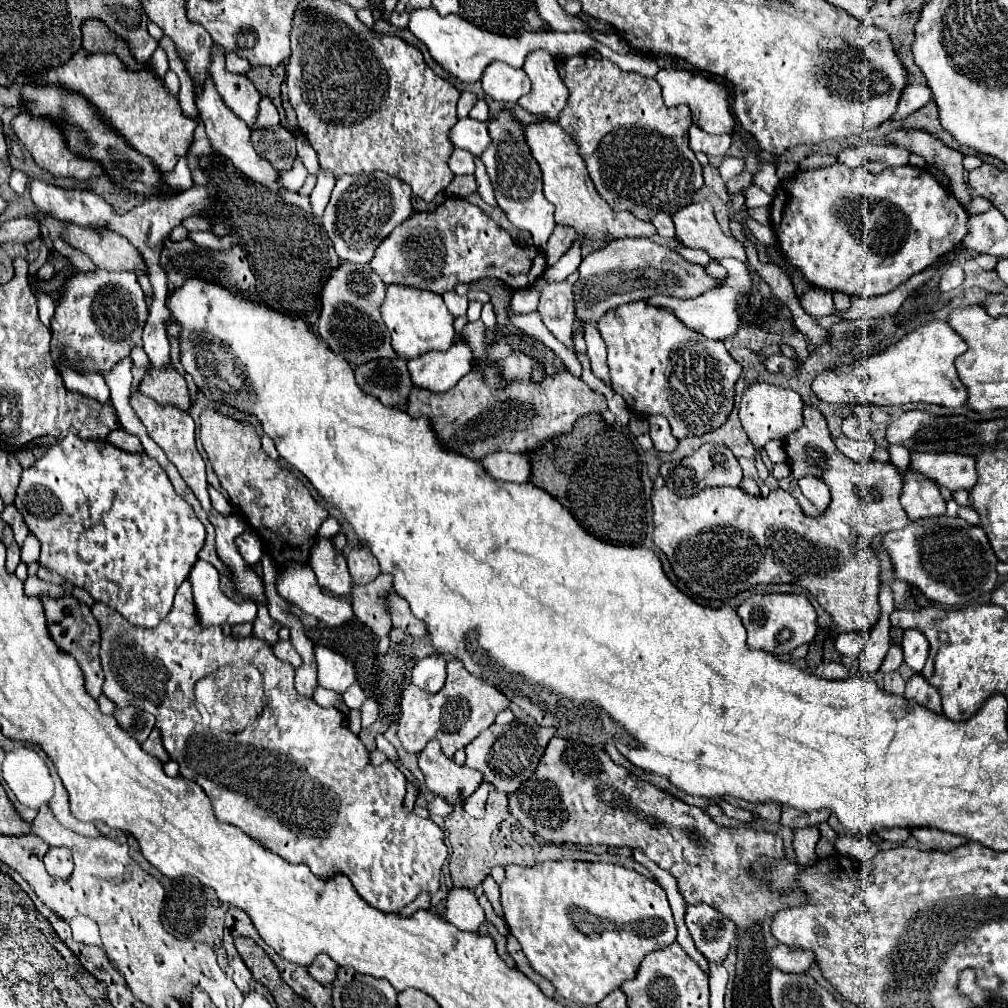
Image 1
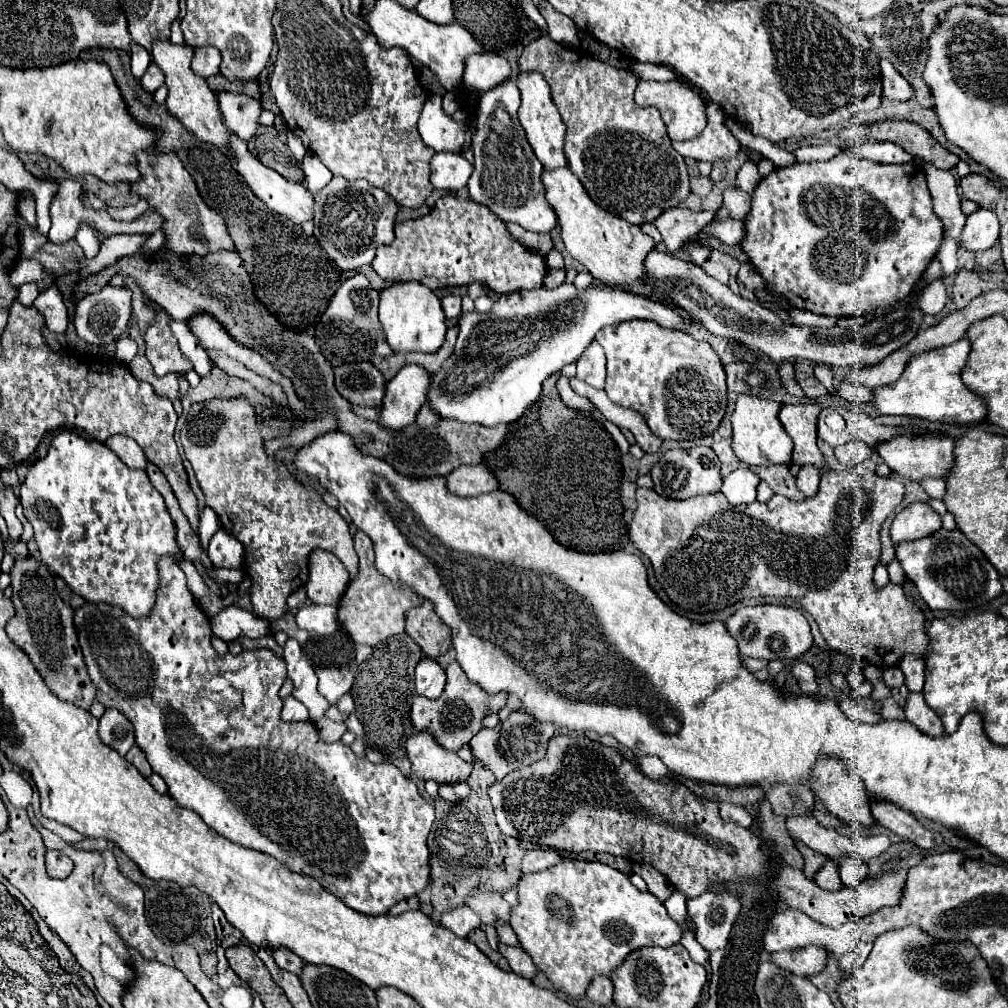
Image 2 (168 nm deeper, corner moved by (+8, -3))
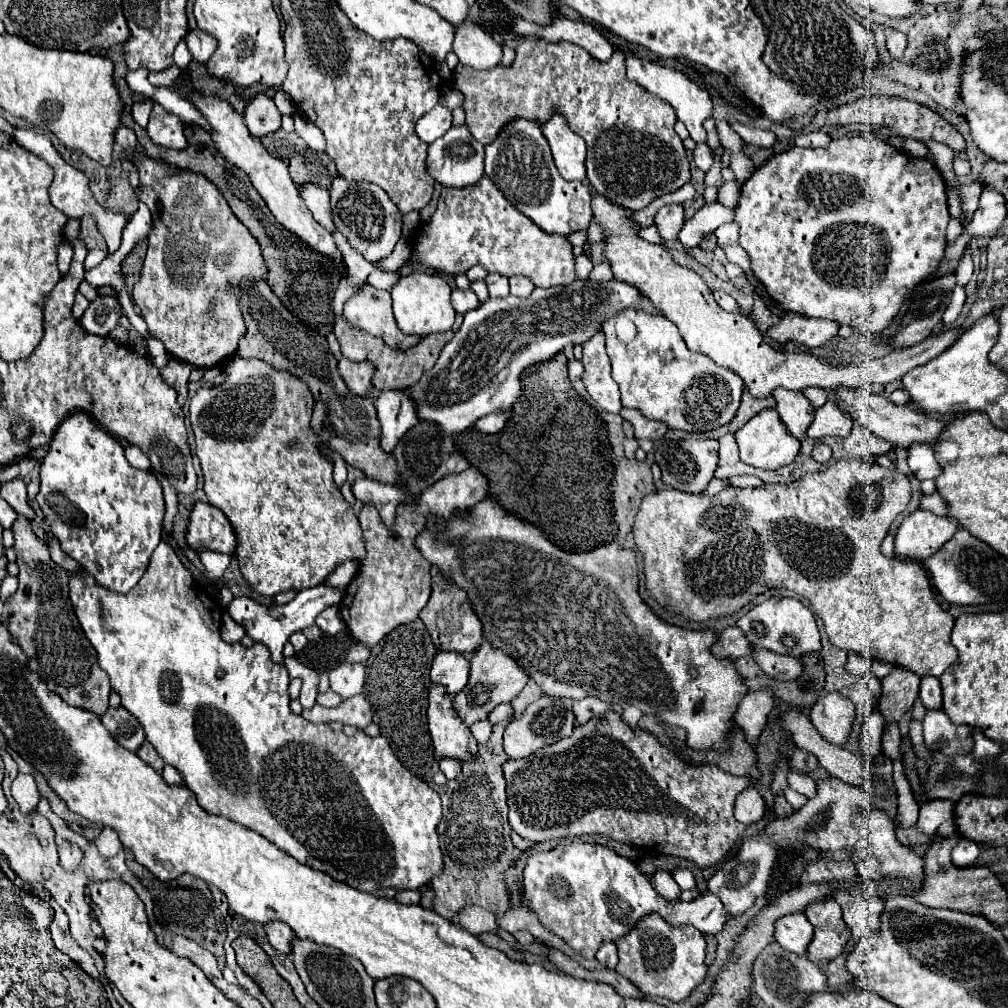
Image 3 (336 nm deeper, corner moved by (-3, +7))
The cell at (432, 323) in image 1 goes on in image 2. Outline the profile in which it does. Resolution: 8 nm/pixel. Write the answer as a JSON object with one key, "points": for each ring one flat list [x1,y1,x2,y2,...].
{"points":[[413,281,393,283,391,287,383,289,379,303,379,319,385,329,387,343,395,353,407,353,407,351,433,353,445,341,447,327,439,297,421,283,413,283]]}

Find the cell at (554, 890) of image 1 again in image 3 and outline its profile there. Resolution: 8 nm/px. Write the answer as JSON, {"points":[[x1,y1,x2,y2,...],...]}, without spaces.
{"points":[[580,841,530,855,524,869,524,895,538,921,584,959,594,959,604,941,616,943,652,913,658,913,676,927,692,925,704,935,716,935,724,929,724,909,720,899,712,893,688,903,668,901,658,895,650,879,638,871,634,861,608,847]]}

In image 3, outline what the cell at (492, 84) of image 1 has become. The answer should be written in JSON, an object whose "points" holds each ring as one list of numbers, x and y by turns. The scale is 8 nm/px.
{"points":[[464,23,456,29,454,53,462,65,472,69,492,69,502,59,502,43,498,43,478,25]]}

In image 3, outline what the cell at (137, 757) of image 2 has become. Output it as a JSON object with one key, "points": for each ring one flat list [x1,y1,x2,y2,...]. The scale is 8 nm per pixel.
{"points":[[144,741,142,747,140,747,136,753,138,753,150,767,154,767,158,773,164,769,164,761,162,761,162,757,156,753,156,749,154,749,148,741]]}

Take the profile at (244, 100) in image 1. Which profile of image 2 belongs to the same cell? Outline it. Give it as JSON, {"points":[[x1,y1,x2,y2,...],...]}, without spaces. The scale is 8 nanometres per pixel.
{"points":[[219,93,217,95,225,125,243,141,249,141,257,131,261,103,249,95]]}

